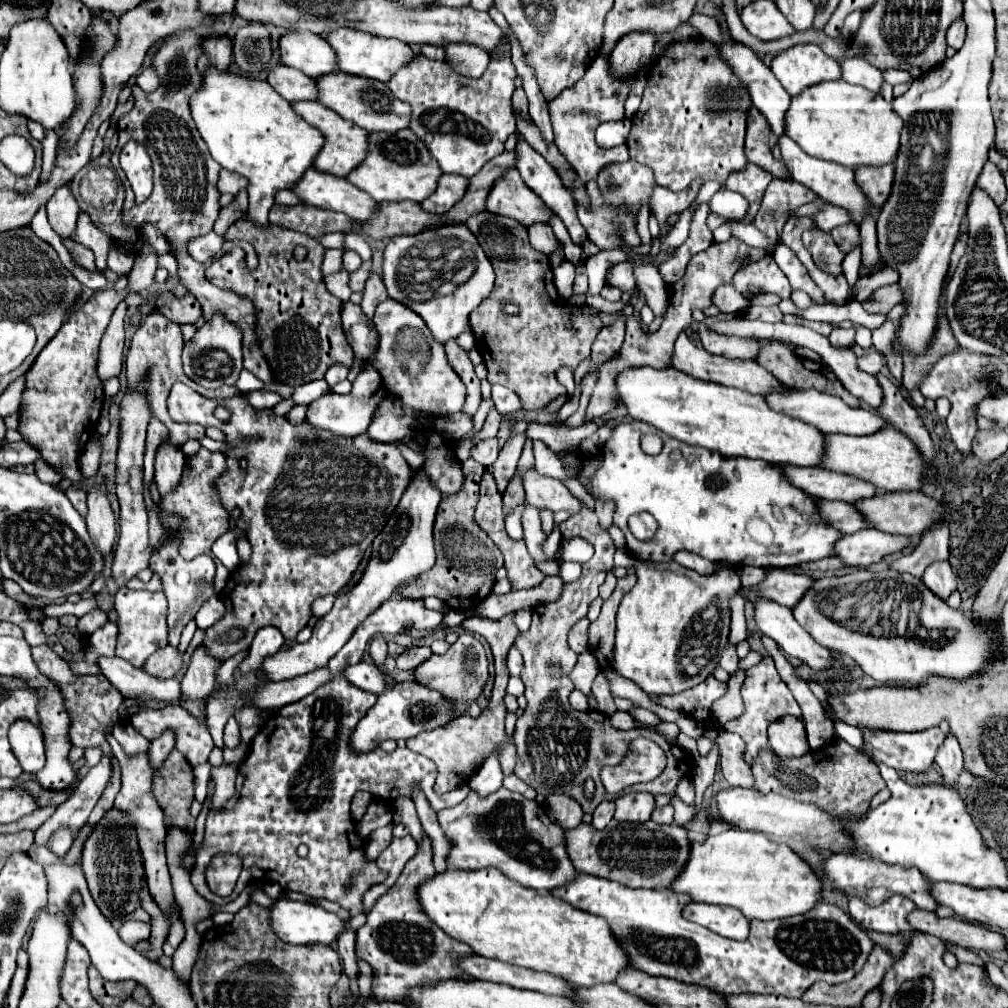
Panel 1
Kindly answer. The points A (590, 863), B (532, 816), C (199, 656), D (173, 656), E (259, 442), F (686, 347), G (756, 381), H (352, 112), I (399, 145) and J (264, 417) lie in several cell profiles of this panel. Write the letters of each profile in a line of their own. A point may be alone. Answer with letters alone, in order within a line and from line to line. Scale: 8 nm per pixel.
A
B
C
D
E J
F G
H
I

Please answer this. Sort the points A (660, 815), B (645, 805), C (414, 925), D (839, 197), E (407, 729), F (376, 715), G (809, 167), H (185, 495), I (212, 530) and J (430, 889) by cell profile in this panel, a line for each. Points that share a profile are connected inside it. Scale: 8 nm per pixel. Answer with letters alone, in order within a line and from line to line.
A
B
C
D G
E F
H I
J

